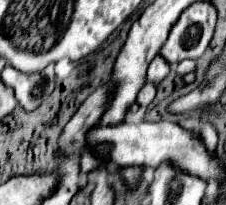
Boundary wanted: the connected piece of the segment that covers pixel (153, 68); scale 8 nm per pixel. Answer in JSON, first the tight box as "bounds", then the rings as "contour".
{"bounds":[147,55,169,85],"contour":[[[157,55],[153,61],[151,61],[151,65],[149,65],[149,71],[147,71],[147,81],[153,81],[155,85],[159,83],[159,81],[163,81],[165,77],[167,77],[167,73],[169,73],[169,63],[161,57],[161,55]]]}

